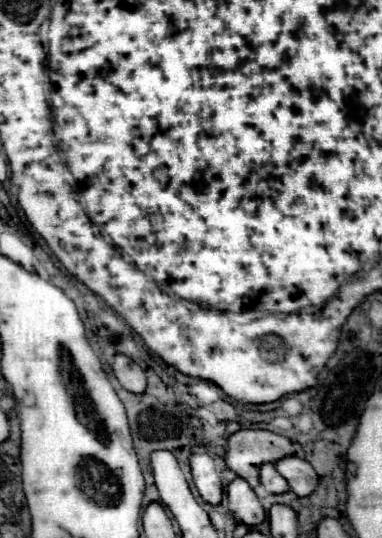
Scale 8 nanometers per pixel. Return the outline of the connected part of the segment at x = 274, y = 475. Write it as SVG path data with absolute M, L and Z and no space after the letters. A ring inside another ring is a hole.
M272 463L260 467L260 483L262 483L270 493L286 493L286 491L290 491L288 481L276 471L276 467L274 467Z

